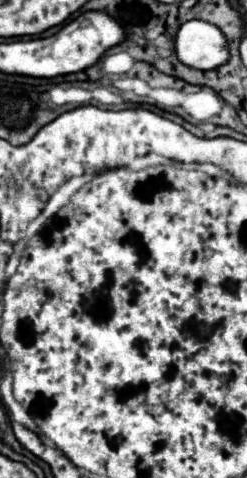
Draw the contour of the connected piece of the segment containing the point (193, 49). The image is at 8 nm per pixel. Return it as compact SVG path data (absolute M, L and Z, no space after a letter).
M189 20L175 34L175 54L185 66L213 70L229 60L227 38L205 20Z

